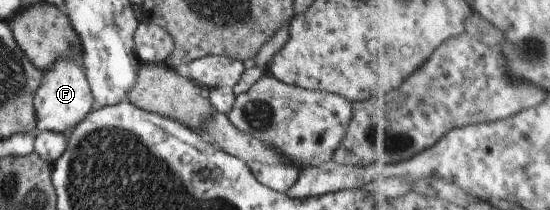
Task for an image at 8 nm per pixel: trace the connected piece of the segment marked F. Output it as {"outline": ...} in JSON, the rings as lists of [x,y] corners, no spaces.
{"outline":[[[56,59],[52,67],[43,72],[40,87],[34,95],[37,131],[66,134],[74,129],[92,110],[93,95],[82,65],[70,59]]]}

